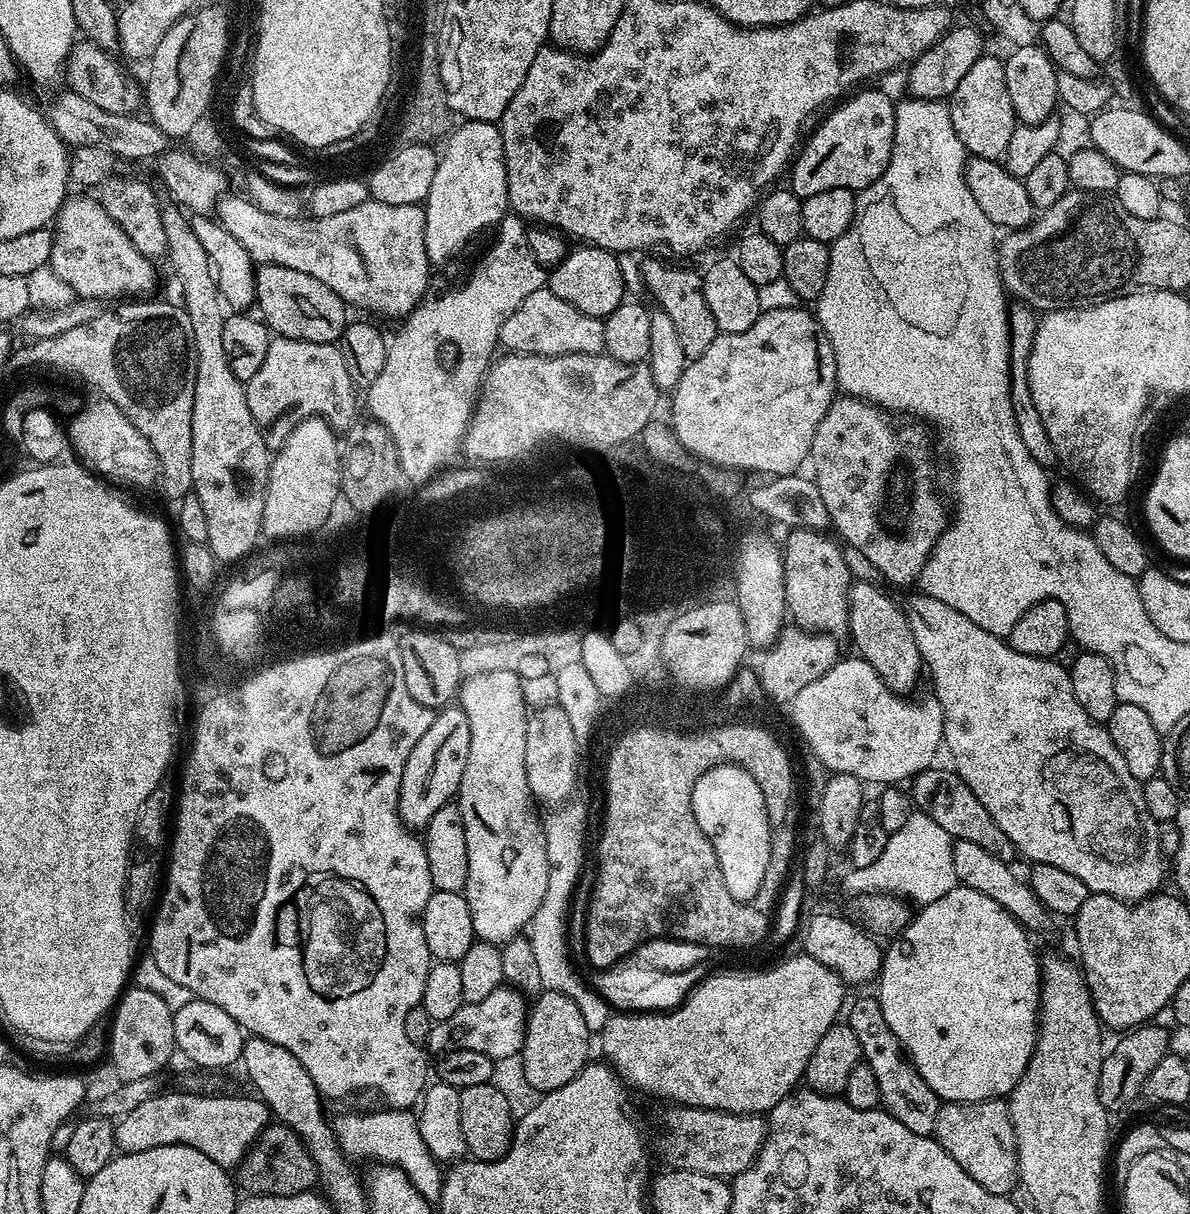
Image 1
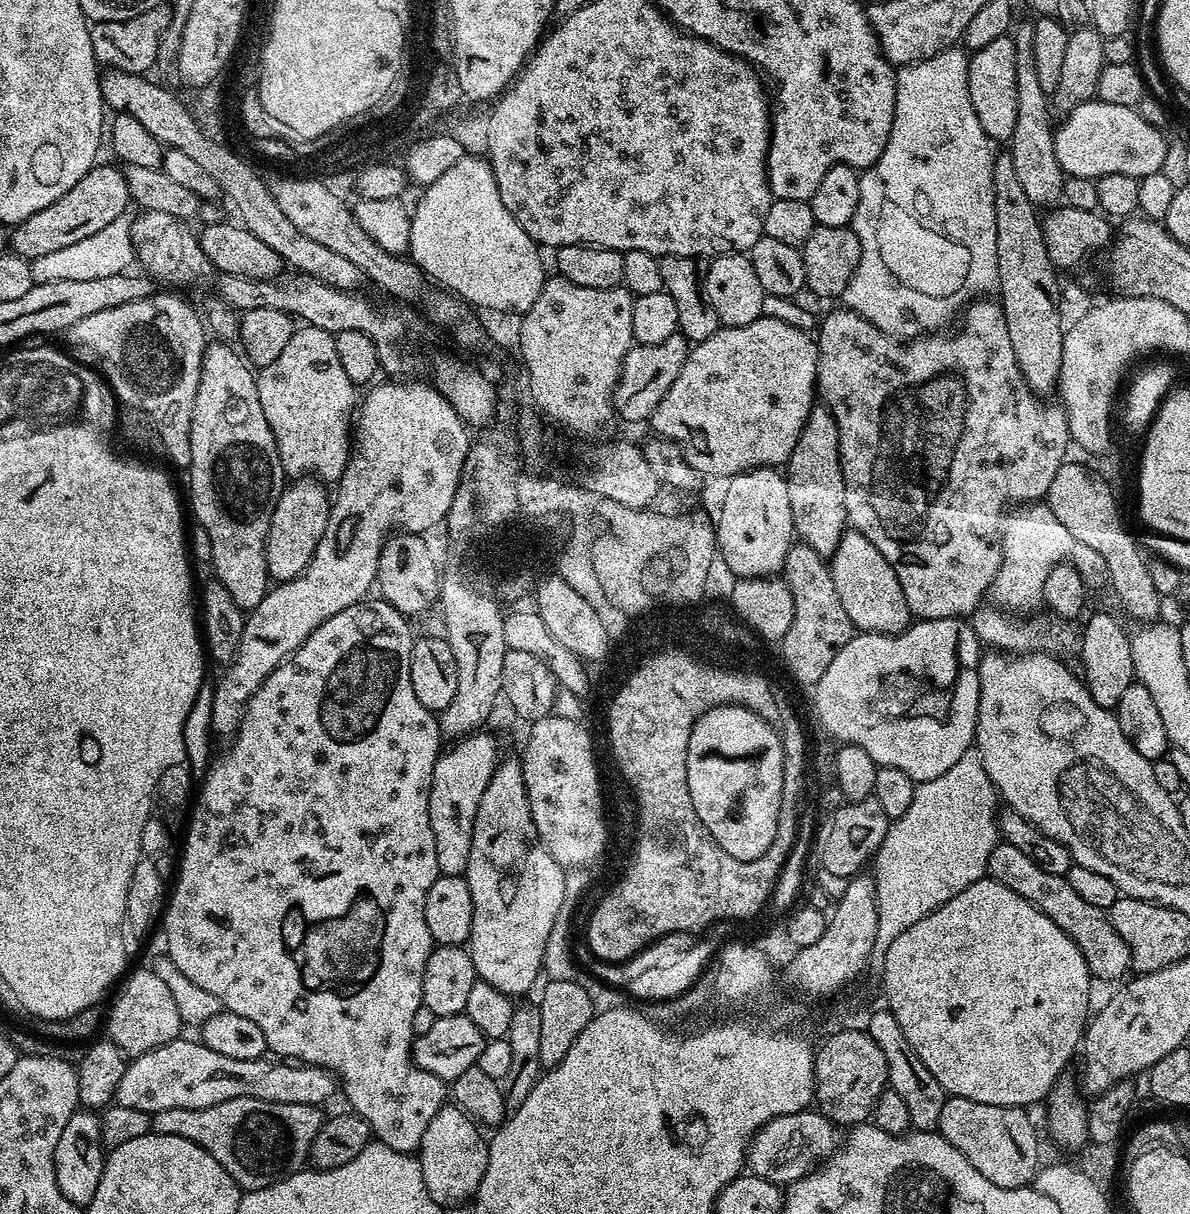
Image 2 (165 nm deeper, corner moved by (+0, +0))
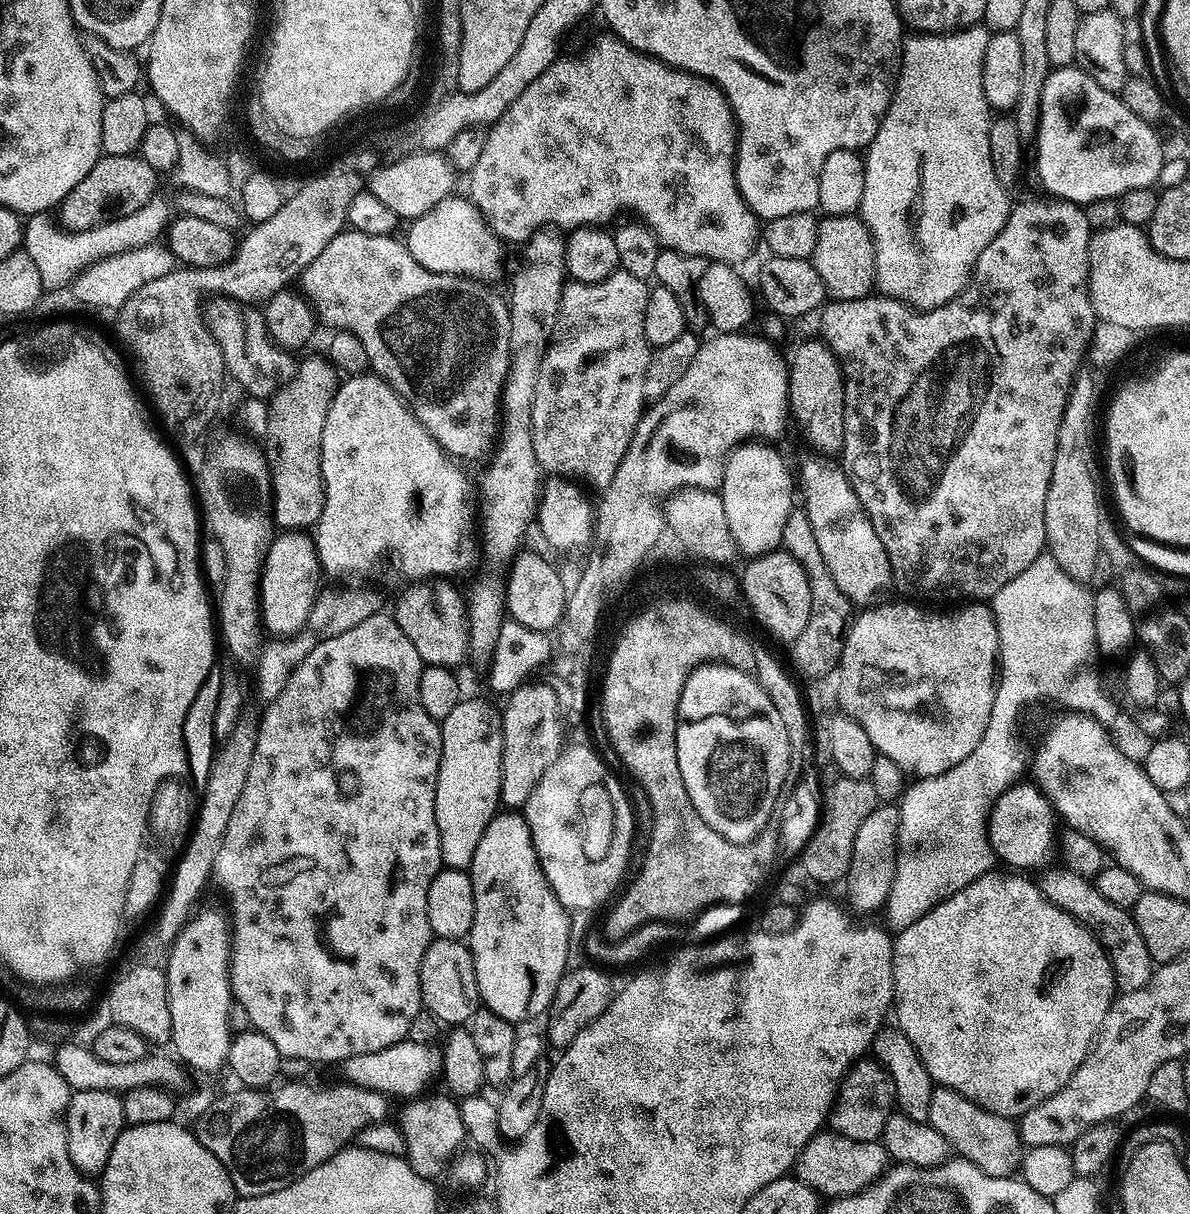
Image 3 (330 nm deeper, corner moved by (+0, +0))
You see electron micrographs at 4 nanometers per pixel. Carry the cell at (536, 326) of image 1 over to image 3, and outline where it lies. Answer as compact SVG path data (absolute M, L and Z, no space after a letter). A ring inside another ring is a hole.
M623 270L610 274L610 278L602 282L583 284L572 280L565 283L558 322L542 358L532 399L534 454L545 473L575 478L589 489L603 490L614 482L614 474L646 411L646 366L650 366L654 351L646 338L648 289L645 281Z

